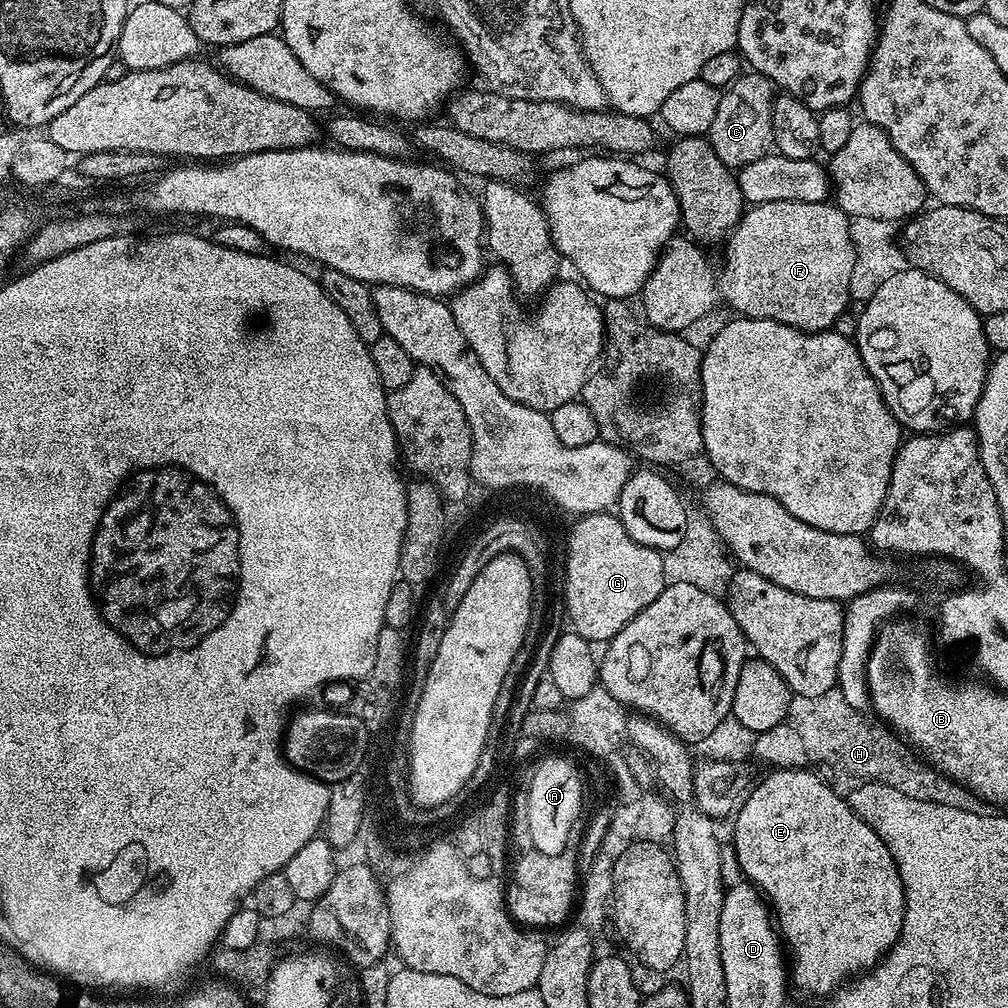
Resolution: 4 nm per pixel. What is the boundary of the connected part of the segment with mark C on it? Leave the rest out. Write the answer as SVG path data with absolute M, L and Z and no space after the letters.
M753 71L740 75L733 84L721 91L718 114L714 114L714 122L706 138L714 146L714 154L718 154L728 168L742 169L773 151L772 102L777 95L772 81Z

